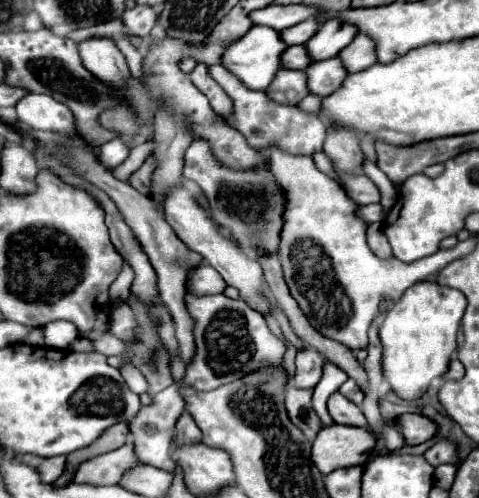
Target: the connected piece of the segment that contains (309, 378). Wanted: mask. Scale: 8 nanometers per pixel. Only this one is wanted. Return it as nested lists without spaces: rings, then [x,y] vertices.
[[[304,348],[296,354],[296,376],[294,386],[296,388],[314,388],[322,378],[322,366],[326,358],[320,356],[320,352],[312,348]]]

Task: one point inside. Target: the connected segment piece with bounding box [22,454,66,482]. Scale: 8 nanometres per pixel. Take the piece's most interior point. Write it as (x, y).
(51, 468)

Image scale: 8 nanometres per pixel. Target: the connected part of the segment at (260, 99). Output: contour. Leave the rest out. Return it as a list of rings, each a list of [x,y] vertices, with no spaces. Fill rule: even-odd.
[[[210,66],[212,78],[222,86],[222,90],[232,98],[232,114],[228,118],[222,118],[226,126],[238,130],[244,134],[248,144],[256,150],[268,150],[272,142],[282,146],[288,152],[294,154],[308,154],[312,156],[314,152],[322,150],[324,138],[326,138],[326,126],[320,116],[308,114],[300,110],[298,106],[286,106],[278,104],[272,98],[268,98],[266,92],[256,92],[248,90],[232,72],[228,72],[224,66]]]

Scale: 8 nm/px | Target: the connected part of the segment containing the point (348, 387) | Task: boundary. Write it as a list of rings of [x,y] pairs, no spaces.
[[[348,378],[348,380],[338,388],[338,392],[340,392],[340,394],[344,394],[348,400],[352,400],[352,402],[354,402],[354,404],[358,404],[358,406],[360,406],[360,404],[362,404],[362,400],[364,400],[364,394],[360,392],[360,388],[356,386],[356,382],[354,382],[352,378]]]

